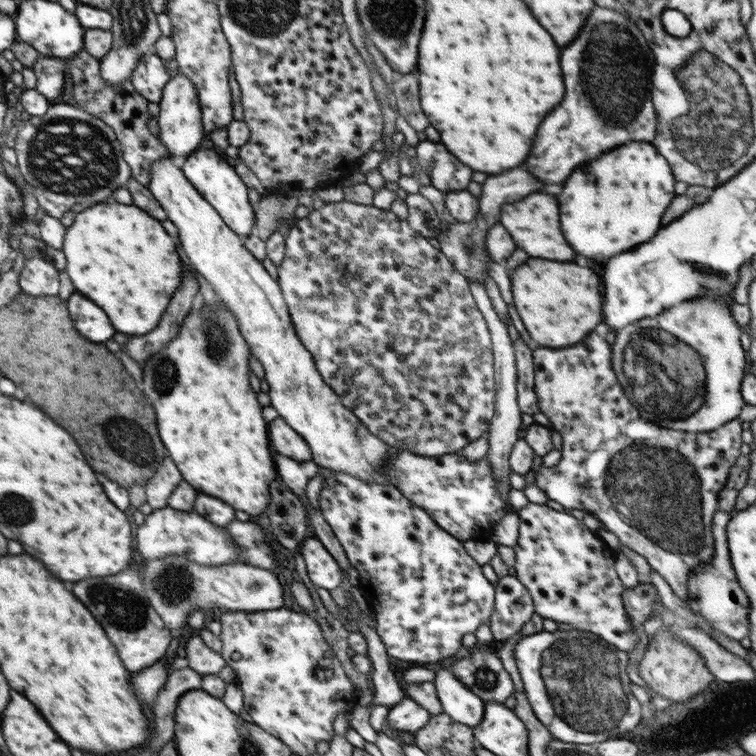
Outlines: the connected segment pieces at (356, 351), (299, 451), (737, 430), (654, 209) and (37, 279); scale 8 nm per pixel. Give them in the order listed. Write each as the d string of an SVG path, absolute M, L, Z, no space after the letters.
M339 197L339 202L326 203L316 210L311 210L306 218L298 219L291 226L285 237L285 255L277 270L277 283L288 305L296 334L308 352L311 352L318 372L324 382L340 397L341 403L352 411L374 436L398 451L434 457L460 452L470 441L478 440L489 430L495 413L496 395L493 348L487 322L477 307L467 278L453 267L440 249L430 245L428 239L412 229L406 220L400 220L390 210L376 208L373 204L354 204Z
M278 417L268 428L272 446L276 452L282 456L292 458L302 462L303 460L313 460L312 452L308 443L296 432L284 419Z
M594 332L586 336L584 342L564 348L534 346L533 362L538 412L550 419L550 427L559 432L563 440L562 458L552 467L541 466L534 484L548 499L562 504L566 510L578 508L596 517L622 544L644 556L652 570L672 587L675 597L686 603L688 579L694 568L710 564L715 555L712 519L717 511L719 492L740 455L742 420L734 419L703 433L678 432L650 424L651 416L644 416L644 412L640 413L640 408L634 406L632 388L623 368L622 374L613 369L610 344Z
M646 142L624 144L584 168L576 168L558 198L568 244L586 258L606 260L648 242L662 226L662 214L674 198L674 178L664 156Z
M31 256L26 259L19 276L21 292L34 297L56 296L60 288L58 274L47 257Z

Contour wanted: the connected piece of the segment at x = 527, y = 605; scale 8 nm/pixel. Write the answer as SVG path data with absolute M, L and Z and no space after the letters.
M517 577L499 578L495 590L495 604L488 624L494 641L506 642L522 631L535 608L531 595Z

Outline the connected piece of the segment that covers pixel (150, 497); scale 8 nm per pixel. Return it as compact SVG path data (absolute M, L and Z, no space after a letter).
M164 458L164 464L156 470L151 479L143 485L147 502L153 510L168 507L170 495L182 480L178 468L170 458Z

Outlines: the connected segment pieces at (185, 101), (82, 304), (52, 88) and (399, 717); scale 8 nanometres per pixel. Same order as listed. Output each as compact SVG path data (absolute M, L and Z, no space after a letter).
M179 72L172 76L171 80L166 84L159 105L160 112L157 118L159 123L158 138L164 144L170 157L187 157L198 150L202 138L205 138L205 132L203 131L202 110L200 110L200 103L198 103L196 85L192 84L187 76Z
M72 294L72 298L68 300L68 308L72 308L72 316L76 316L76 328L80 328L80 332L84 332L88 340L106 342L116 334L104 310L92 300L80 294Z
M41 56L32 66L38 83L35 90L48 101L58 98L64 90L64 63L61 58Z
M408 697L390 708L387 717L389 724L394 728L414 733L428 724L431 714Z

